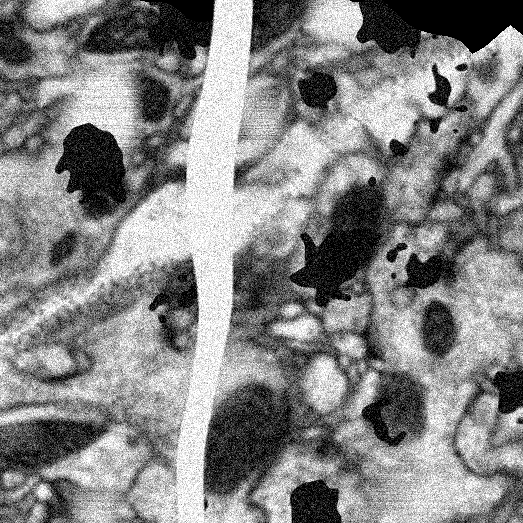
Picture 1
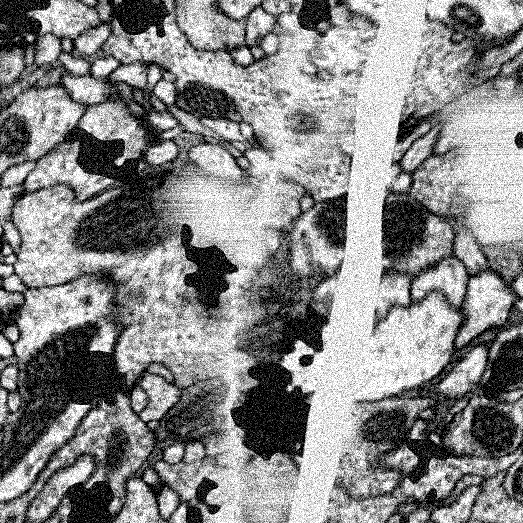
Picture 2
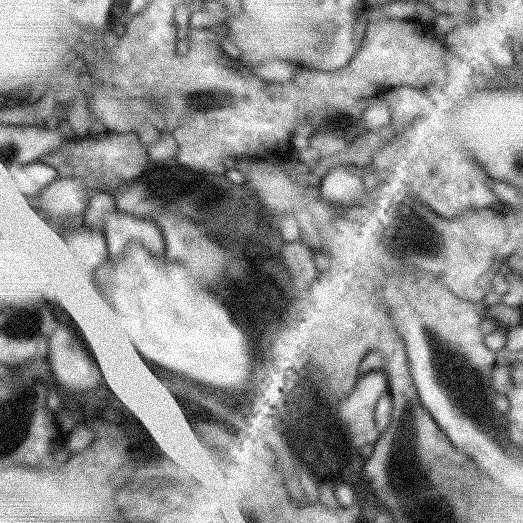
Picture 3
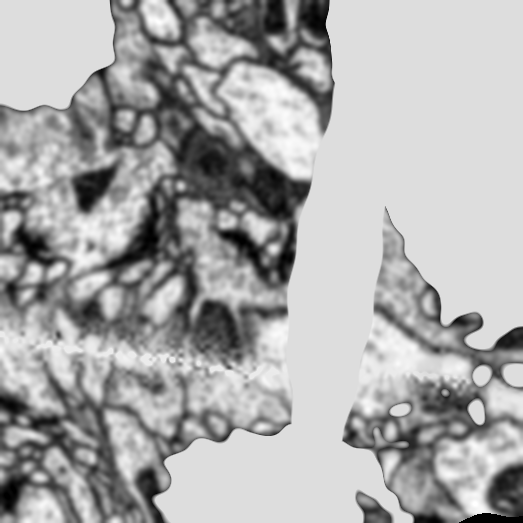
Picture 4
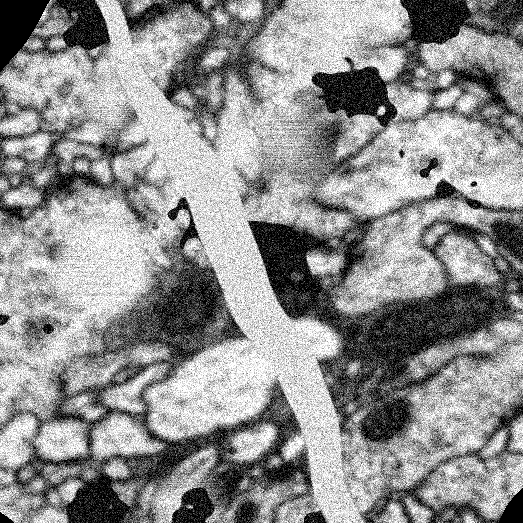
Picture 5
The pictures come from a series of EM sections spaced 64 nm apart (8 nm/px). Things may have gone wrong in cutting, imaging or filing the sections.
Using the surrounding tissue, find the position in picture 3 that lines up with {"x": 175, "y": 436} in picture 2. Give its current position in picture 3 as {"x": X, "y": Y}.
{"x": 342, "y": 472}

